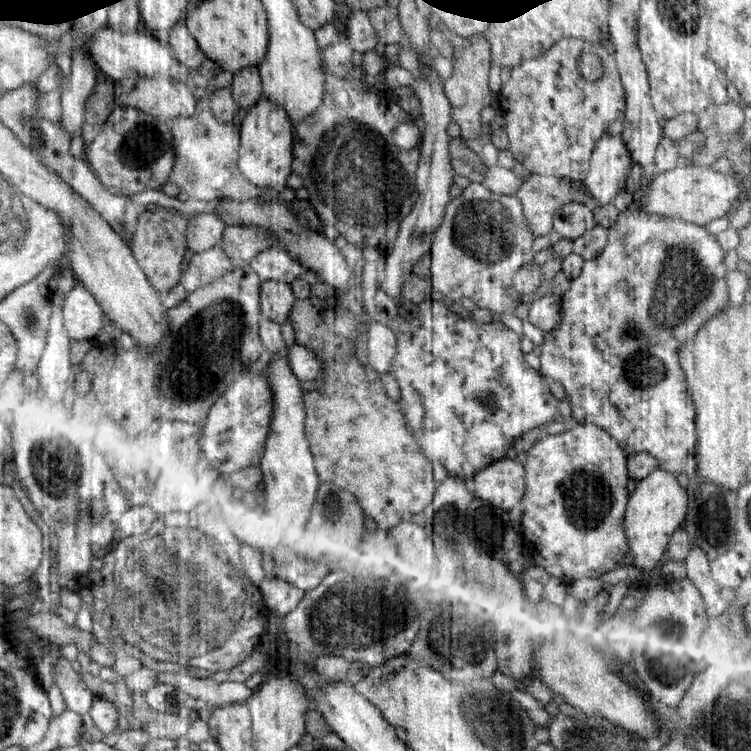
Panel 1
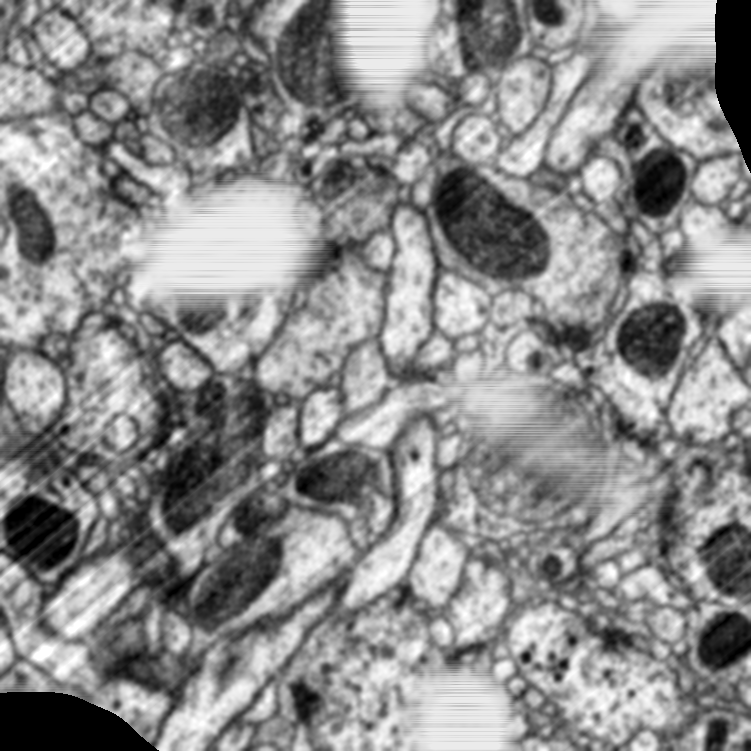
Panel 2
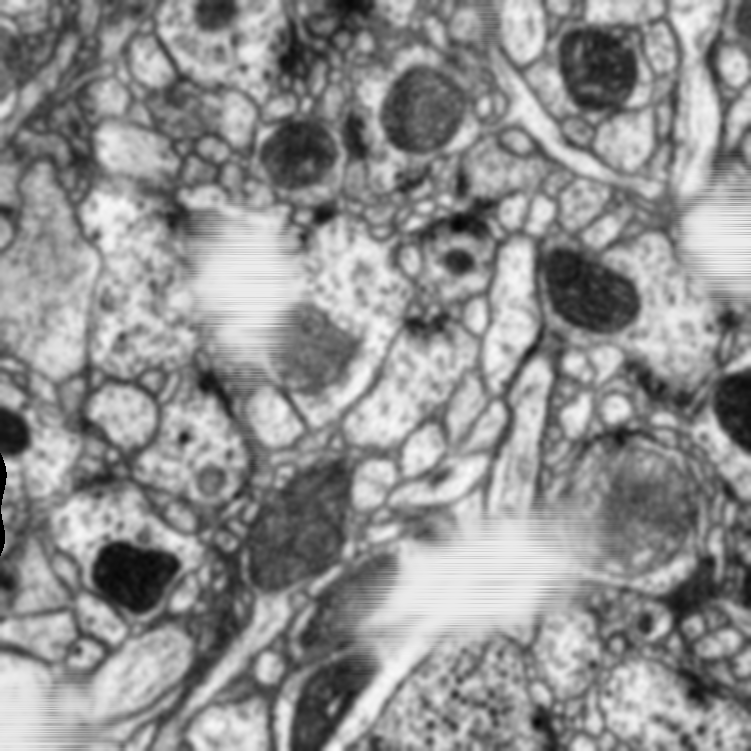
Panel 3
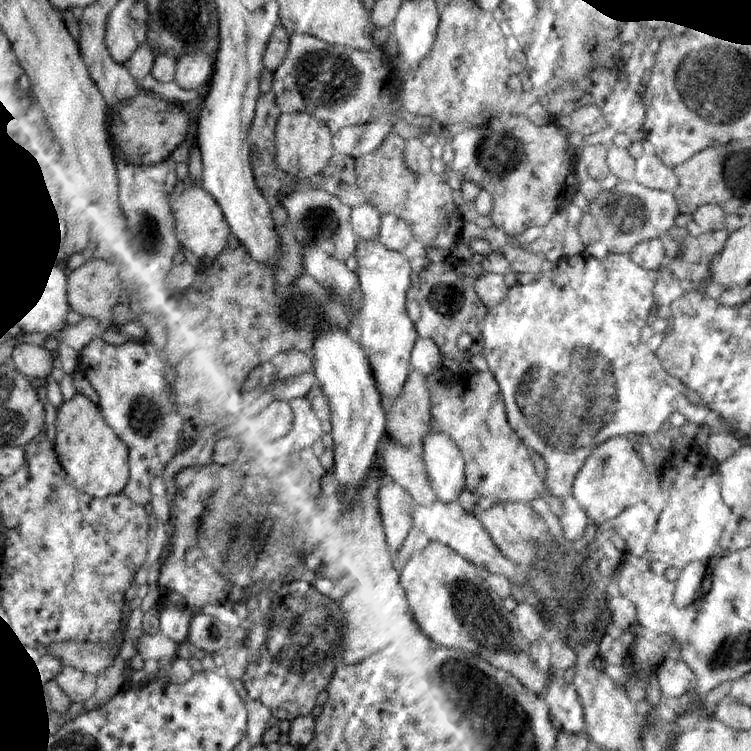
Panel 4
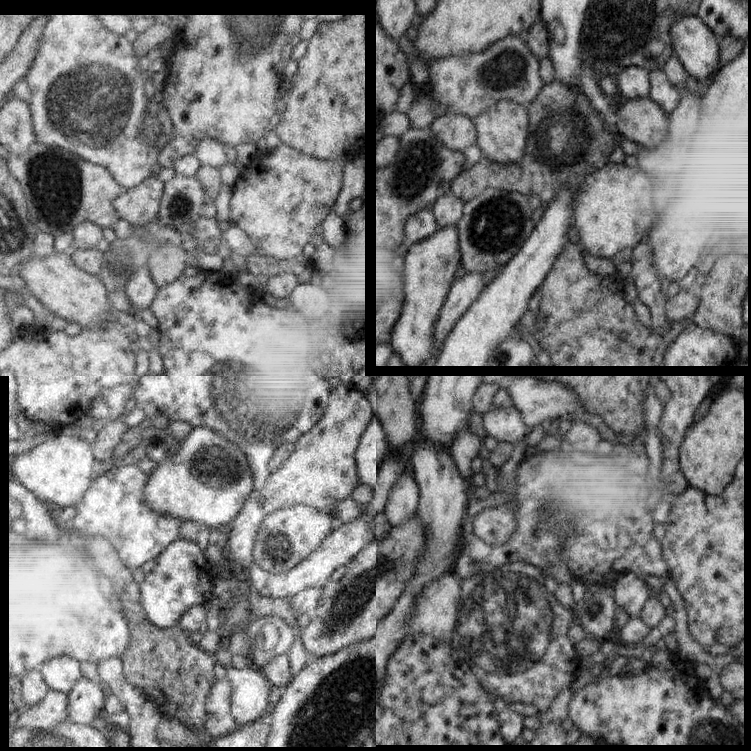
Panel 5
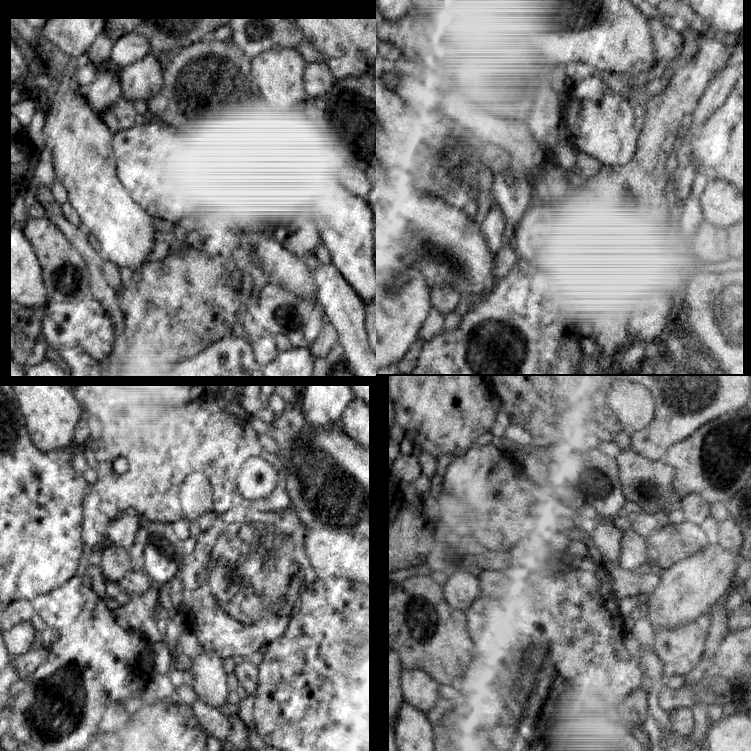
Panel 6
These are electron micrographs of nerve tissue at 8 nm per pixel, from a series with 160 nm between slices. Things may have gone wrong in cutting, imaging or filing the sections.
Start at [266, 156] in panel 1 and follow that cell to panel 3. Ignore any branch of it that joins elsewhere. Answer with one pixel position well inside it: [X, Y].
[520, 19]

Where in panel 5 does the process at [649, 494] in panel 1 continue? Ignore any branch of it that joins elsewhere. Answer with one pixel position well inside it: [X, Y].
[57, 471]

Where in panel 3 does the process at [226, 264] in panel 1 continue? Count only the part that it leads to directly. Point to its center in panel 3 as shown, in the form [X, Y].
[583, 201]

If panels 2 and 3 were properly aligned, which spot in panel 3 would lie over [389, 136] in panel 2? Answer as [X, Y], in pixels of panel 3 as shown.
[494, 187]

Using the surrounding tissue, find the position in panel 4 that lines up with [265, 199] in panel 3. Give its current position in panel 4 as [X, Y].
[643, 260]

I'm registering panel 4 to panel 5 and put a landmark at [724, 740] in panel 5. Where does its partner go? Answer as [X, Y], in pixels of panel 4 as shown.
[83, 748]

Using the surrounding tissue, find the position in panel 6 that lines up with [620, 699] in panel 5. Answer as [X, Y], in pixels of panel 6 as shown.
[138, 649]

